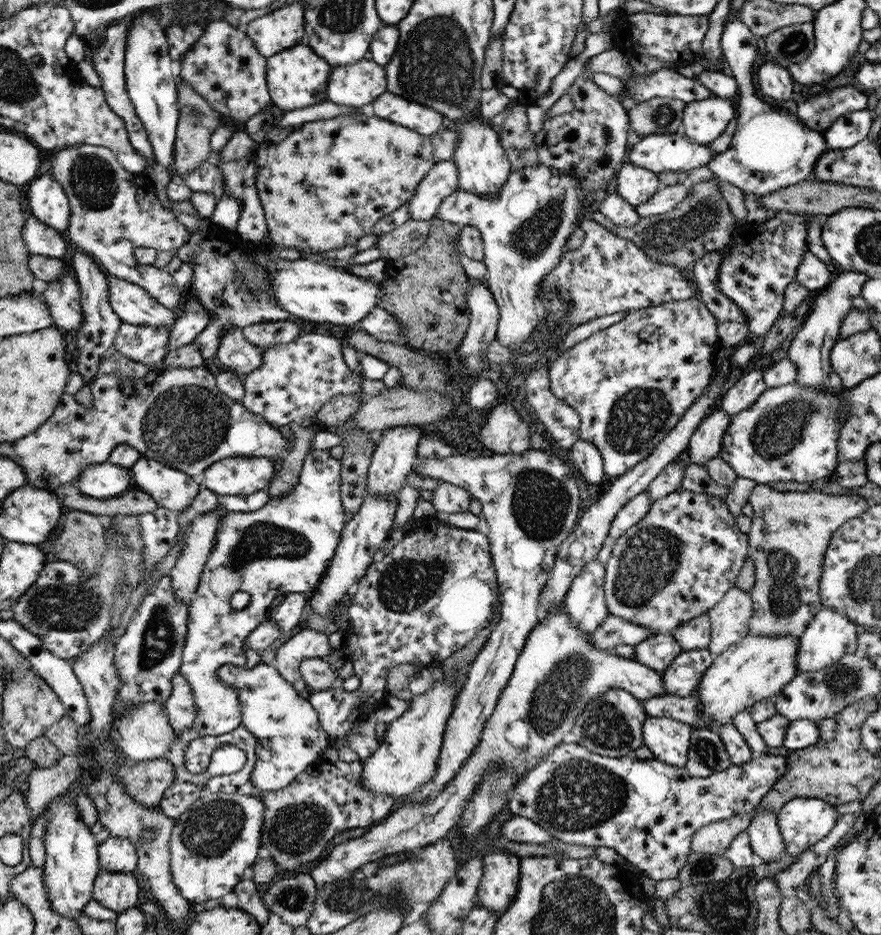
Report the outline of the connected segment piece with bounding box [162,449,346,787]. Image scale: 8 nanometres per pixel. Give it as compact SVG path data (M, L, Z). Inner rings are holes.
M314 449L304 459L298 484L288 494L272 498L260 510L254 512L232 512L221 516L217 528L216 543L209 554L209 559L202 569L201 582L189 602L189 626L182 652L182 663L179 675L188 681L193 688L196 705L196 721L190 729L176 731L171 752L162 759L169 760L175 768L175 781L192 782L194 786L205 786L217 776L238 772L247 761L247 754L236 746L224 745L212 753L210 764L201 773L191 773L186 768L186 750L189 743L201 737L220 736L243 726L244 714L241 712L241 701L236 689L228 687L218 679L218 671L226 664L242 668L246 664L246 656L242 652L244 638L268 618L270 604L274 598L288 593L306 593L314 590L318 582L325 576L332 556L337 554L340 532L346 527L346 514L340 500L340 459L332 458L328 451ZM234 592L248 592L252 597L242 610L232 609L230 598Z

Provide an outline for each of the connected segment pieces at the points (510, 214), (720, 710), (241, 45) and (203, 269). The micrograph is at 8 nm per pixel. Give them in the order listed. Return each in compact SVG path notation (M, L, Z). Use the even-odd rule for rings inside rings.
M540 164L536 167L524 167L520 170L510 170L508 181L502 191L496 195L478 195L459 189L452 193L438 208L437 218L459 224L474 226L482 234L484 244L484 260L482 262L489 270L487 278L488 290L493 294L499 309L497 324L497 339L500 344L509 347L510 344L530 340L538 321L542 319L544 310L538 303L538 286L541 280L561 262L568 240L574 236L574 230L584 227L584 221L598 210L598 203L586 197L582 189L582 181L570 175L560 173L560 170L548 169Z
M746 635L740 643L729 647L726 652L714 656L714 660L708 670L702 676L702 682L698 684L700 709L706 717L706 721L714 721L714 726L733 723L734 717L742 711L750 710L753 704L766 698L775 697L798 676L798 644L799 639L795 636L754 636Z
M226 20L209 23L203 30L200 40L181 58L180 79L200 96L204 96L211 107L224 116L244 124L250 117L272 105L268 85L268 59L258 52L253 40L243 27L236 28Z
M212 224L207 232L190 233L188 243L176 250L176 254L182 262L193 264L194 274L189 290L209 313L209 325L193 340L203 359L216 354L223 332L230 327L243 329L254 323L286 321L292 318L288 311L278 307L276 298L269 292L269 272L255 262L252 256L269 254L291 261L300 259L301 254L274 245L270 232L258 243L246 243L236 232Z

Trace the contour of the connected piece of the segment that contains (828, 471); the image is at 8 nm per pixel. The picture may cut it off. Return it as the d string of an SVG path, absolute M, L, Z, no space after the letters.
M797 382L767 388L752 406L735 414L722 435L722 451L719 457L727 462L737 476L755 480L757 484L771 482L809 482L834 475L838 463L839 426L845 418L841 406L841 394L831 387L811 388Z

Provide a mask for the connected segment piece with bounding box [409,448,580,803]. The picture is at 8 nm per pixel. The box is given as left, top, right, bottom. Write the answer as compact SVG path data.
M529 448L521 454L505 453L491 456L471 458L468 455L451 455L446 459L420 459L416 454L414 471L424 477L437 478L450 484L467 489L471 496L478 499L486 524L490 530L490 540L494 543L493 559L497 565L498 584L501 585L500 614L501 618L486 644L482 646L466 673L462 692L458 694L455 709L451 712L449 723L445 729L444 742L441 744L441 756L437 768L437 775L432 783L424 785L420 791L410 796L410 802L419 803L432 795L440 794L446 786L454 780L458 771L464 767L466 759L476 751L477 744L481 742L486 723L497 708L497 702L502 692L513 678L514 668L525 649L529 635L539 623L539 600L546 587L547 580L554 567L554 556L560 546L569 538L570 532L576 526L580 514L580 498L578 486L572 470L562 462L557 454L548 454L540 450Z

